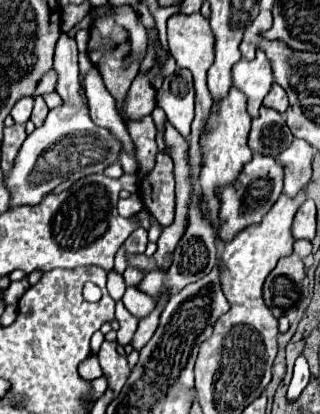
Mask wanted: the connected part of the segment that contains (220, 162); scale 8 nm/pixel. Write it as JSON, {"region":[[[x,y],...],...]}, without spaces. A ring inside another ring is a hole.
{"region":[[[234,86],[231,87],[220,106],[218,103],[212,105],[207,127],[203,130],[200,139],[203,147],[203,169],[199,175],[199,185],[201,185],[211,219],[219,219],[217,217],[219,207],[221,207],[221,199],[217,197],[219,187],[227,187],[229,183],[235,183],[235,179],[241,175],[243,165],[249,163],[253,157],[253,151],[247,145],[251,120],[252,118],[247,113],[247,98]],[[237,143],[241,143],[241,145],[237,145]]]}

